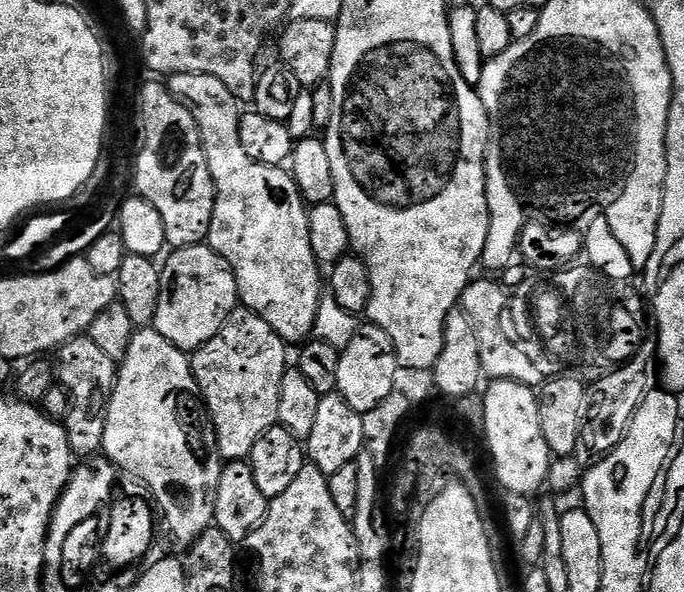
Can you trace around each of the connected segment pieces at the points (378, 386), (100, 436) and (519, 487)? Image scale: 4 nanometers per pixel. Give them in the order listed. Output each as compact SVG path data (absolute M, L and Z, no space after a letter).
M364 322L357 327L354 338L350 338L350 346L340 353L336 391L346 398L346 402L350 402L350 406L354 406L354 410L363 414L374 410L382 398L390 398L390 394L397 391L396 372L398 365L394 342L390 342L386 330Z
M85 334L60 345L54 356L54 367L59 387L65 388L70 398L70 414L67 420L63 421L68 432L70 450L73 457L91 458L104 447L106 414L116 385L118 362L109 358L96 343L90 342L90 338Z
M494 380L487 386L489 388L485 387L482 392L486 406L482 435L488 439L496 480L505 493L535 497L535 492L547 485L548 471L554 459L543 434L537 393L529 385L513 380Z

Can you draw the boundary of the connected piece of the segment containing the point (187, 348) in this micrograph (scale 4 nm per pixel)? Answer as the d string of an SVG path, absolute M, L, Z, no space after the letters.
M207 243L177 248L171 253L172 257L163 262L159 269L161 278L161 297L158 298L157 314L154 327L174 346L183 348L185 353L191 354L200 348L226 322L226 318L238 307L238 293L236 290L236 279L232 273L232 267L213 248L209 248Z

